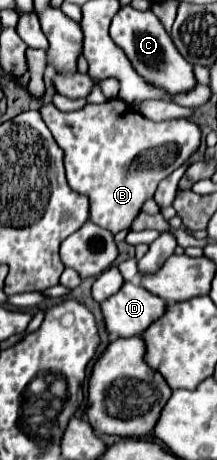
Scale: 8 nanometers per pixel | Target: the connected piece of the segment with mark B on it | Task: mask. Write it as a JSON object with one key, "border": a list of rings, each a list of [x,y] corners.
{"border":[[[119,97],[101,105],[87,103],[75,113],[61,113],[53,103],[41,101],[39,113],[65,153],[69,185],[89,197],[89,219],[113,235],[131,229],[133,219],[143,203],[155,195],[157,185],[187,161],[201,143],[201,131],[193,121],[173,119],[155,123],[129,109]]]}

